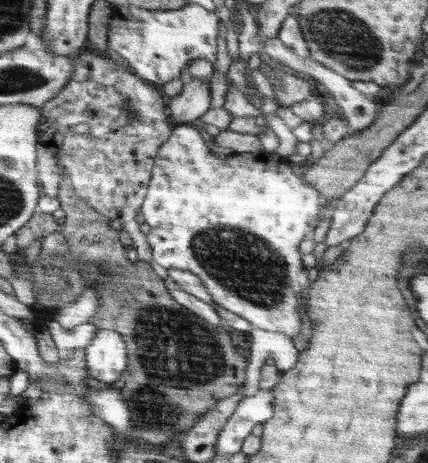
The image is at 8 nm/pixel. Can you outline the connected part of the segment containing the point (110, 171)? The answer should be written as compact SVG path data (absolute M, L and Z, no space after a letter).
M84 48L68 57L74 63L74 74L68 84L40 109L40 143L52 151L58 166L64 168L68 178L72 178L69 182L78 198L111 220L119 218L122 228L129 232L133 240L138 260L150 265L154 262L150 243L140 231L141 224L136 221L136 216L147 194L158 149L174 128L166 114L168 99L153 87L153 83L137 76L132 68L97 54L97 51Z

